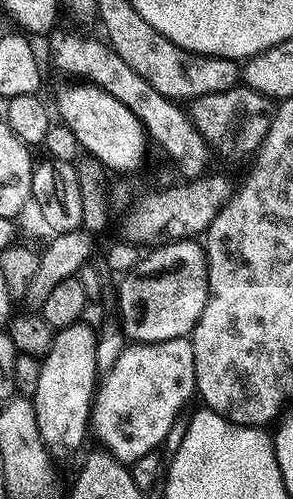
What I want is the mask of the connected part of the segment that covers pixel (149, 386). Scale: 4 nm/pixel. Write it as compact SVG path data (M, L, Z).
M190 338L160 343L132 342L124 348L116 364L98 380L95 401L91 405L90 430L112 457L130 465L145 457L145 453L162 448L173 421L180 418L183 402L195 394L195 358Z

